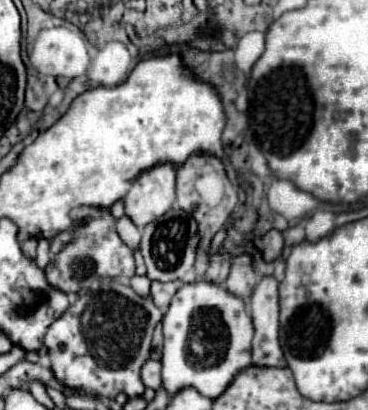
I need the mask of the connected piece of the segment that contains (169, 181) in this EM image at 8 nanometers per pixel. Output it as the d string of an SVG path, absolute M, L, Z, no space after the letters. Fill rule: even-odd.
M161 163L143 171L125 195L125 213L137 227L143 227L171 209L175 203L177 167Z

